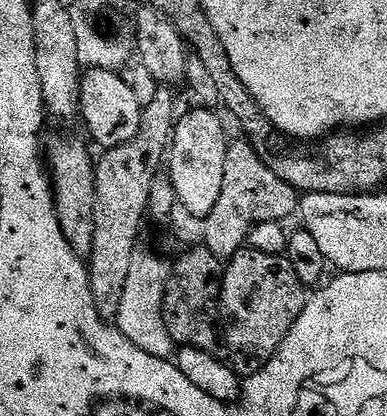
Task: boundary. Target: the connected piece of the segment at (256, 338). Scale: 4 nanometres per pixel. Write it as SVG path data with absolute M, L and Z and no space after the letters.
M246 246L228 260L221 278L221 307L233 325L224 329L223 344L229 347L227 360L238 376L255 375L279 350L283 338L303 314L306 299L307 285L291 270L291 262L284 255L261 253Z

